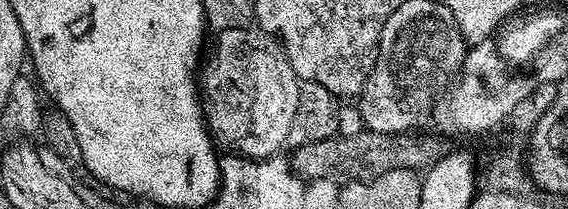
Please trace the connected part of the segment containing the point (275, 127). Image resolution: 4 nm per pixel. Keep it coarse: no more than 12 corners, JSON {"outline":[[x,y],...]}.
{"outline":[[226,27],[199,75],[222,152],[285,147],[302,84],[284,48]]}

